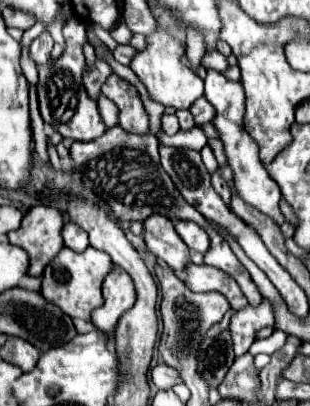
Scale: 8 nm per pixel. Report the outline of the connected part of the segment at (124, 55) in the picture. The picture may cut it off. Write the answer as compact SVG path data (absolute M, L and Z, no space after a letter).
M118 46L116 50L114 50L114 58L120 62L120 64L124 64L124 66L128 66L130 64L130 60L136 56L136 48L132 48L132 46Z

